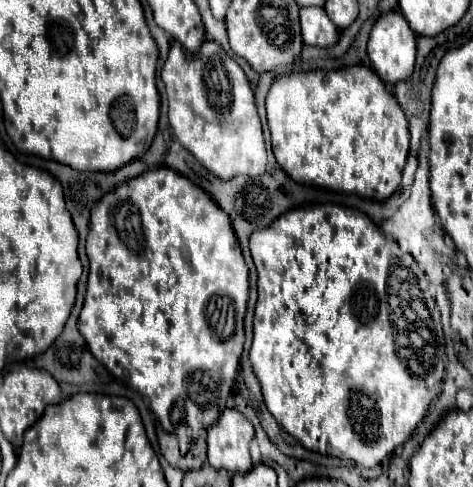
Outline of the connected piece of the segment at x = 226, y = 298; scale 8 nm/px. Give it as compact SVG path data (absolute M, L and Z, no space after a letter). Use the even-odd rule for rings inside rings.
M157 167L157 169L147 169L141 175L121 183L113 191L101 197L101 201L91 209L91 223L89 223L89 237L87 237L87 257L89 257L89 281L87 281L87 295L85 295L85 305L81 309L79 317L79 331L83 333L87 347L91 349L91 355L103 363L115 377L123 379L129 383L135 391L145 395L149 399L149 405L153 413L159 417L161 427L167 433L173 433L179 437L183 453L187 451L187 445L195 441L199 431L203 427L211 427L219 415L225 409L225 401L231 393L237 369L239 369L239 359L243 351L243 317L247 309L247 297L249 297L249 271L241 255L239 241L235 237L235 231L231 229L231 221L219 205L215 205L213 197L203 191L199 185L183 177L181 173L169 169L169 167Z

